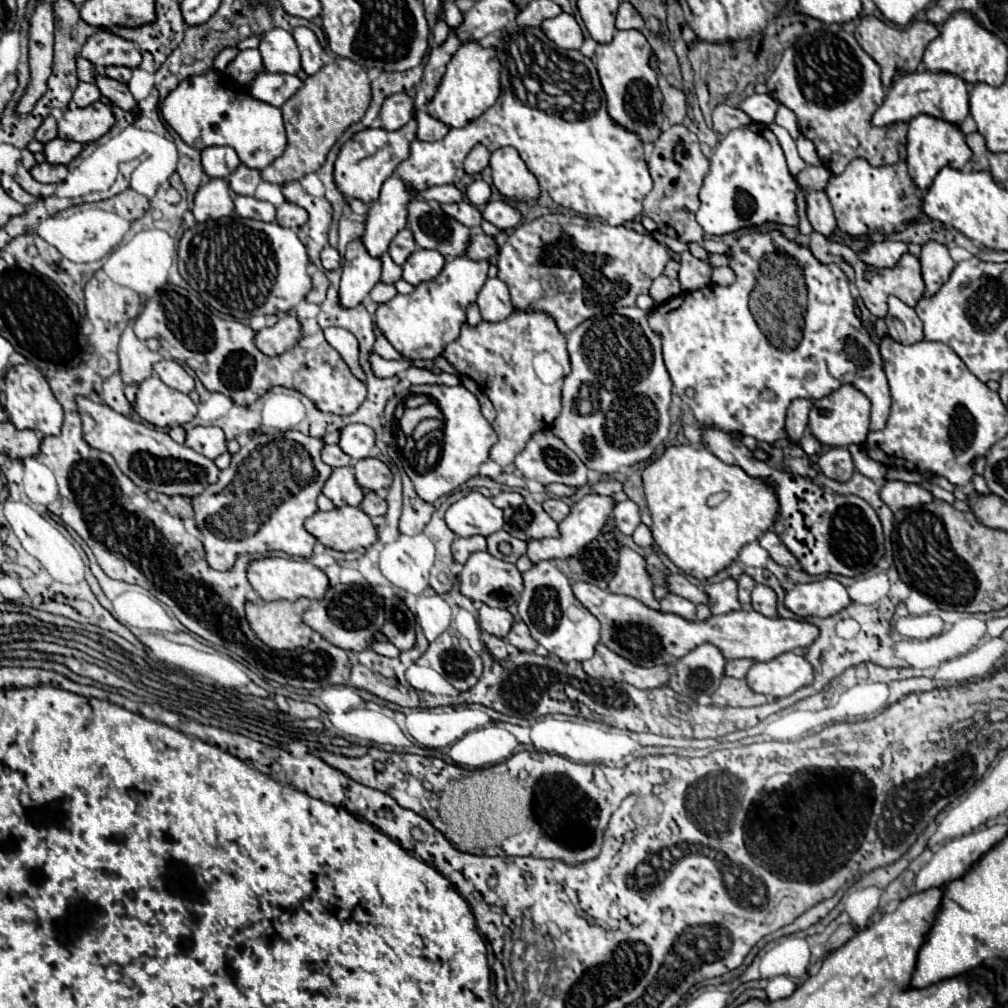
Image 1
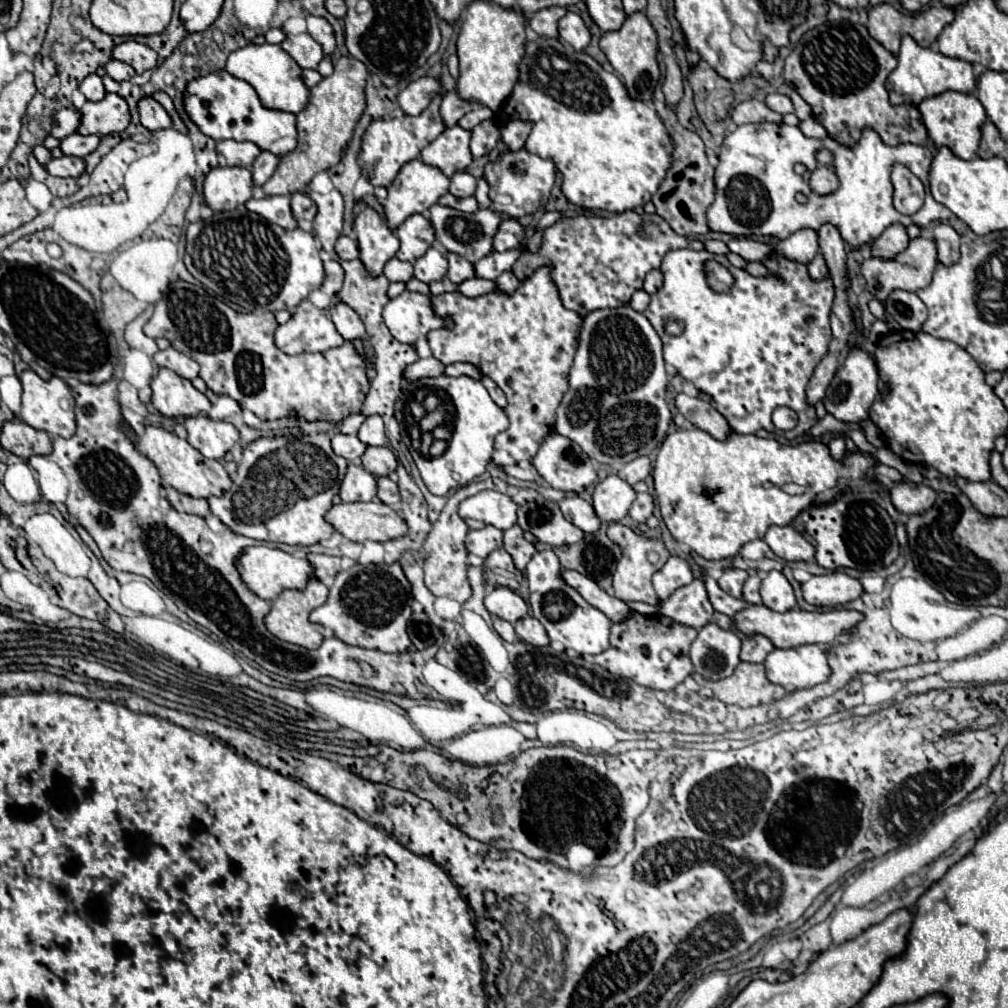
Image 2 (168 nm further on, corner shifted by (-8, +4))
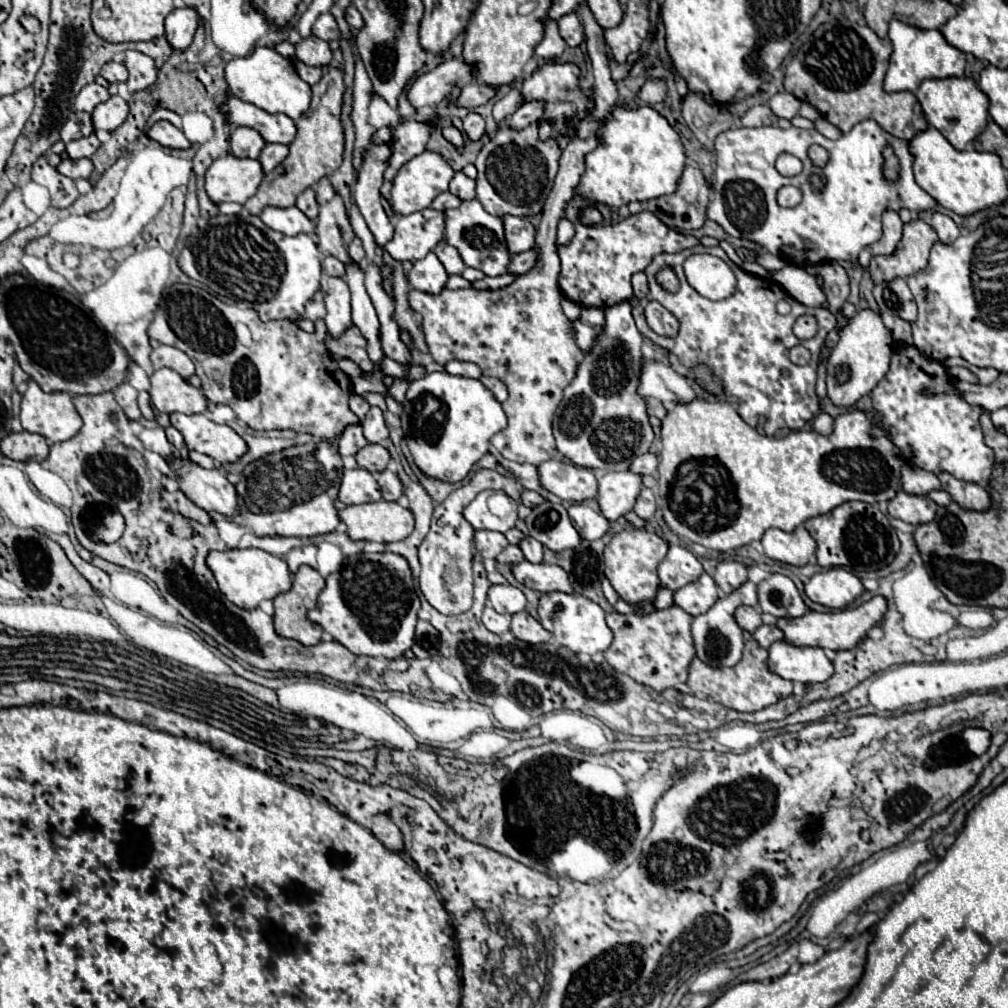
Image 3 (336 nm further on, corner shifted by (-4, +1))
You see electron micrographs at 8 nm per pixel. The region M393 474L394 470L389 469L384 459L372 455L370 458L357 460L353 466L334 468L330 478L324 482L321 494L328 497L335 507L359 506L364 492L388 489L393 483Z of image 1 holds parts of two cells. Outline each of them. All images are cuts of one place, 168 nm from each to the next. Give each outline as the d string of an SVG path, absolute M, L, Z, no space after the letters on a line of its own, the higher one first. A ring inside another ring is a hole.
M372 455L353 464L357 486L365 491L388 489L393 483L394 470L389 469L384 459Z
M353 466L334 468L321 489L321 494L328 497L335 507L359 506L364 492L357 486Z

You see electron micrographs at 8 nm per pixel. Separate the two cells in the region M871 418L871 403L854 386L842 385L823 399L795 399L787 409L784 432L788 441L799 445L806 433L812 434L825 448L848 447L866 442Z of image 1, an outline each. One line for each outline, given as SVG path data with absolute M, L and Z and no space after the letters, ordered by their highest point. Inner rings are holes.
M842 385L838 391L823 399L813 400L807 419L808 433L812 434L825 448L848 447L866 442L871 418L871 403L854 386Z
M795 399L787 409L784 432L788 441L793 445L799 445L806 433L808 433L807 419L813 400Z

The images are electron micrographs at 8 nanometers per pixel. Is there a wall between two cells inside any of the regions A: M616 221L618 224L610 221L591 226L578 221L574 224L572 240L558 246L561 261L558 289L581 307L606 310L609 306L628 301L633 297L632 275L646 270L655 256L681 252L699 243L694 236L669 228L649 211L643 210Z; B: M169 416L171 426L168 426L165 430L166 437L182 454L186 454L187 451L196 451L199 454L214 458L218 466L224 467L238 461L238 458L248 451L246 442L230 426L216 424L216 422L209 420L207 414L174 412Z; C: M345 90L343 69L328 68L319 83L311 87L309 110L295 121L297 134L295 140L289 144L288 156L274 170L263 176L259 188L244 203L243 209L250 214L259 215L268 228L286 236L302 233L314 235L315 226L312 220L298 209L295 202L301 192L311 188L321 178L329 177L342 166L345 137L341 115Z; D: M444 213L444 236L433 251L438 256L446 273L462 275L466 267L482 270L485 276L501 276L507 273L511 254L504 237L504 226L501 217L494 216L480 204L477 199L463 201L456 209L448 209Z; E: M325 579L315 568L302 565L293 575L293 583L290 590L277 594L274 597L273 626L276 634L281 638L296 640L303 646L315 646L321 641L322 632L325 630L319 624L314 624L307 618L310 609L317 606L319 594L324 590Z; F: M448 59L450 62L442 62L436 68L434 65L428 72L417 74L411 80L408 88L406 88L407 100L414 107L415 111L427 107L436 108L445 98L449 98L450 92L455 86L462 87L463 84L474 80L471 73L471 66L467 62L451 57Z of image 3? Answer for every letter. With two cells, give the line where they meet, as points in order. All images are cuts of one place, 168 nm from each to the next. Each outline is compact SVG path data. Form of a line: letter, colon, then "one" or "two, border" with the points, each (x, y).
A: one
B: two, border (171, 424), (183, 438), (187, 450)
C: two, border (295, 205), (286, 207), (266, 205), (259, 214)
D: two, border (443, 240), (458, 252), (462, 261), (467, 266)
E: one
F: one

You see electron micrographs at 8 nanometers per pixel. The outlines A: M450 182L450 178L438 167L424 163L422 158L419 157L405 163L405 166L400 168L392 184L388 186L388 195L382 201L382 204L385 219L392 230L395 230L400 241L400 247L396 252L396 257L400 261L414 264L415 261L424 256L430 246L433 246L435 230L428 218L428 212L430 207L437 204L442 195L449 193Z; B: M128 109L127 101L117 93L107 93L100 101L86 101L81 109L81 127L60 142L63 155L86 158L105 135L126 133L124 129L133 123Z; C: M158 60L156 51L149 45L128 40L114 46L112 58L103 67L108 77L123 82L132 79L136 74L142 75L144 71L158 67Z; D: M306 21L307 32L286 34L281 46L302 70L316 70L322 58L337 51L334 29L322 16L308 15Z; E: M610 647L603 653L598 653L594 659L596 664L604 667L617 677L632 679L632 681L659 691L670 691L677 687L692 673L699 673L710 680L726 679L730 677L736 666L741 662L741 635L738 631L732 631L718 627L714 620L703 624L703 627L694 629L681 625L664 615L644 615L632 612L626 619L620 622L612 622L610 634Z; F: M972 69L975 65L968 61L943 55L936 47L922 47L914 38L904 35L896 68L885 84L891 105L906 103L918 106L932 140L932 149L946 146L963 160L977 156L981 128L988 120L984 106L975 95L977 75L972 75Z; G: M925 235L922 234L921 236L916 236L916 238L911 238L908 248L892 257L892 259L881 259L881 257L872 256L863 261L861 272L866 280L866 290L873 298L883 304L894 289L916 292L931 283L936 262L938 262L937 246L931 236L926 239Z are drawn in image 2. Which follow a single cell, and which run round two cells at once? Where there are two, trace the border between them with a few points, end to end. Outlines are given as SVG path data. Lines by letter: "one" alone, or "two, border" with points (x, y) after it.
A: two, border (427, 215), (414, 212), (394, 229)
B: two, border (77, 133), (92, 133), (100, 138)
C: two, border (112, 58), (126, 62), (136, 73)
D: two, border (306, 32), (321, 45), (326, 54)
E: two, border (697, 629), (696, 636), (688, 649), (689, 659), (693, 664), (694, 670)
F: two, border (974, 92), (943, 90), (938, 94), (927, 96), (917, 105)
G: one

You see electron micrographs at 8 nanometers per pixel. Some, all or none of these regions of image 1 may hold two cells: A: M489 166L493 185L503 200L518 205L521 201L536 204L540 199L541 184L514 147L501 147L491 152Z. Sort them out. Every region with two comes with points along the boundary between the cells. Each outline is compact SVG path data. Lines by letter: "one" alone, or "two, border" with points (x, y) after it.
A: one

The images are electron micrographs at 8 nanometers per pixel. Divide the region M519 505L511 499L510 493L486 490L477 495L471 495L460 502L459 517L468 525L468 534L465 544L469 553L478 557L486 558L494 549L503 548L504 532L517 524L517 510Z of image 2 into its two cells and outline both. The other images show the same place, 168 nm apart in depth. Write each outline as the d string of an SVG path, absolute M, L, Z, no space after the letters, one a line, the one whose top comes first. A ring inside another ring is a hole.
M486 490L461 501L459 517L465 521L469 530L490 525L506 532L517 524L518 509L519 505L514 503L510 493Z
M488 525L482 529L468 530L465 544L469 553L486 558L494 549L503 548L504 532L501 529Z

